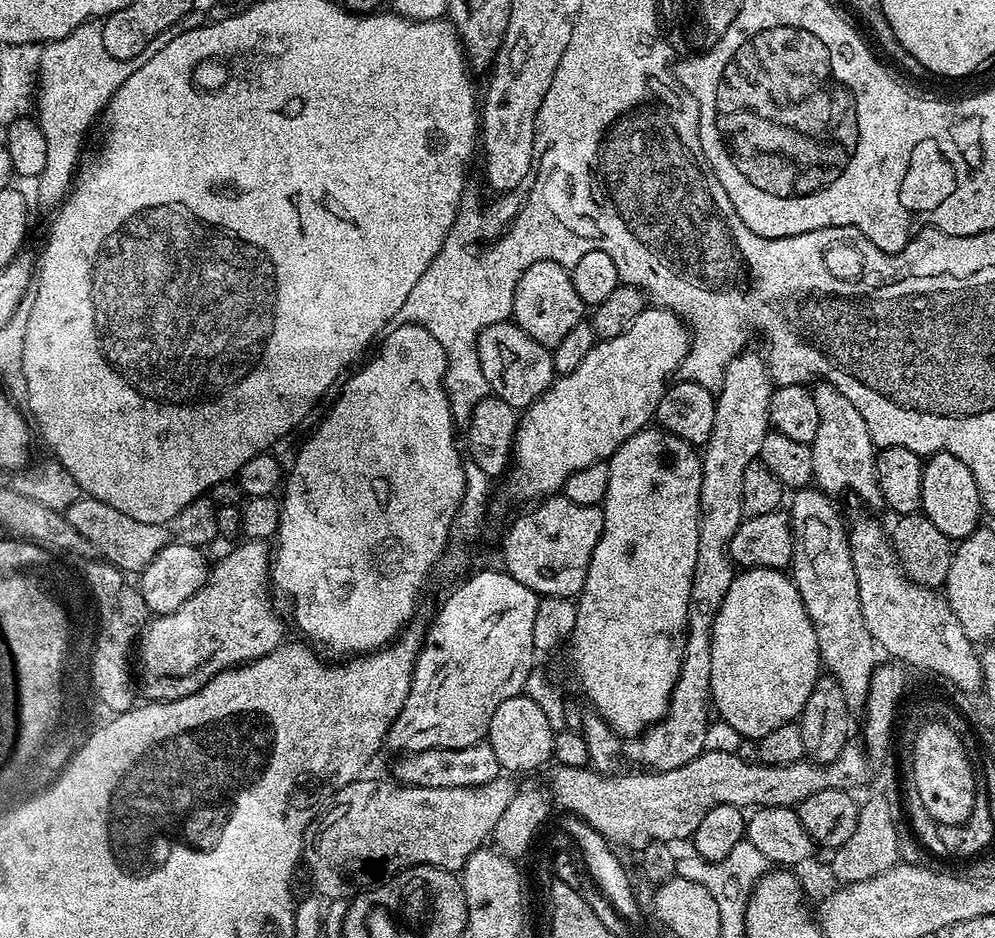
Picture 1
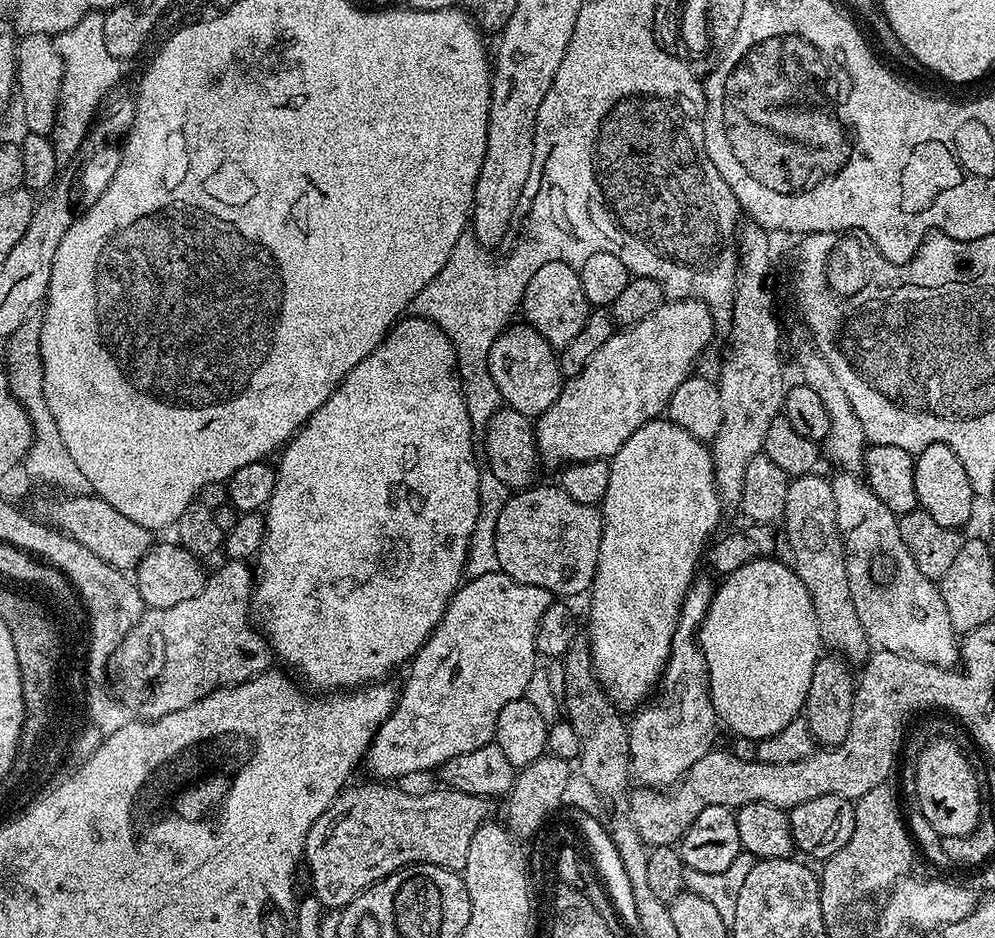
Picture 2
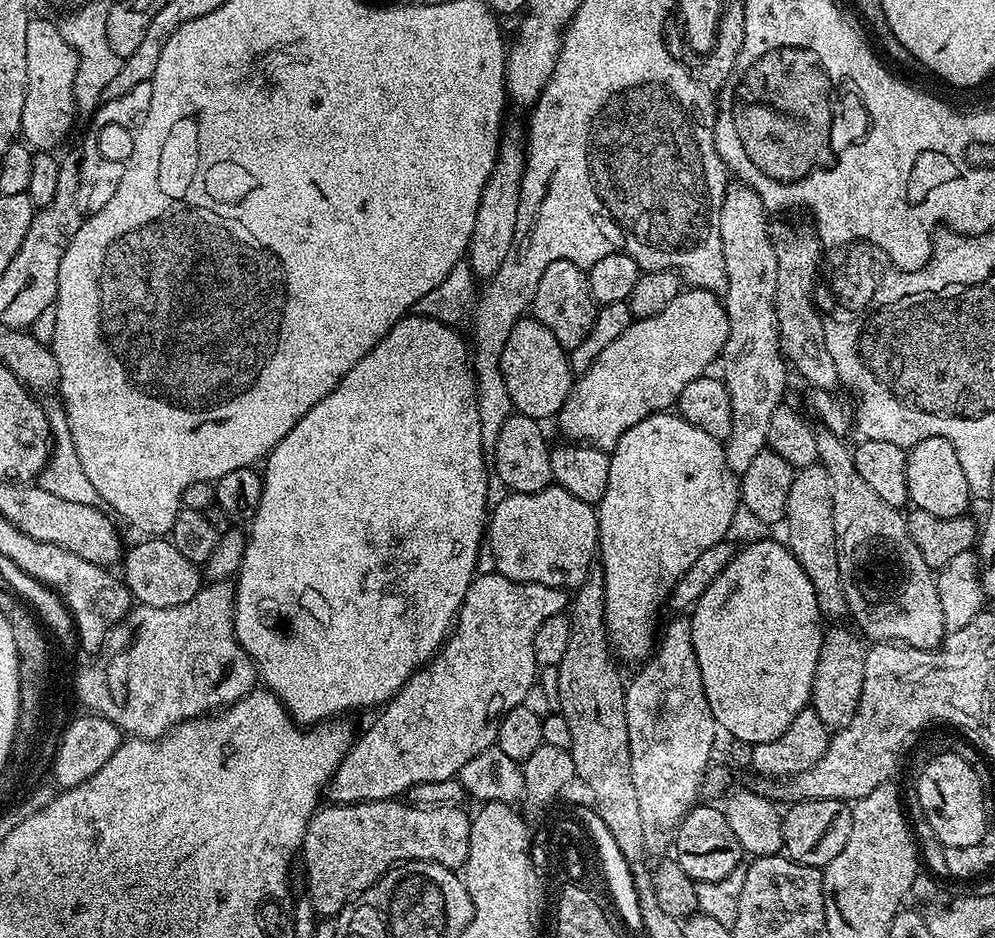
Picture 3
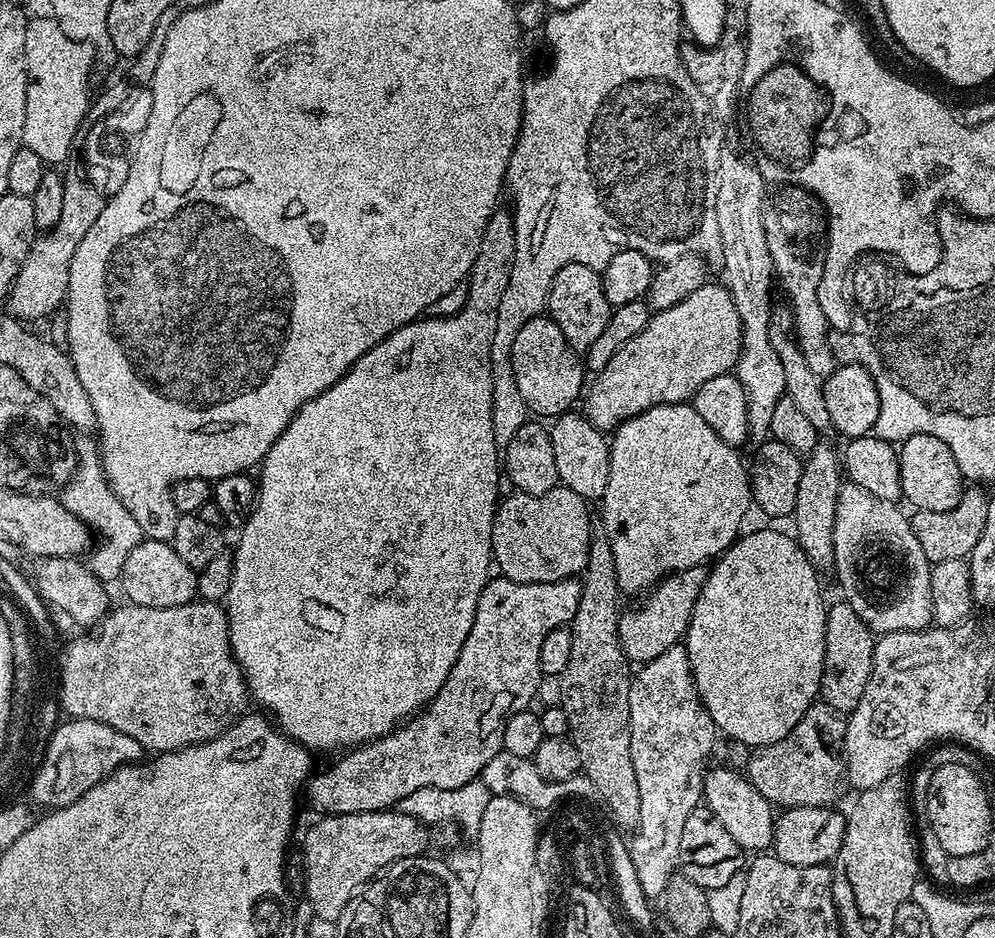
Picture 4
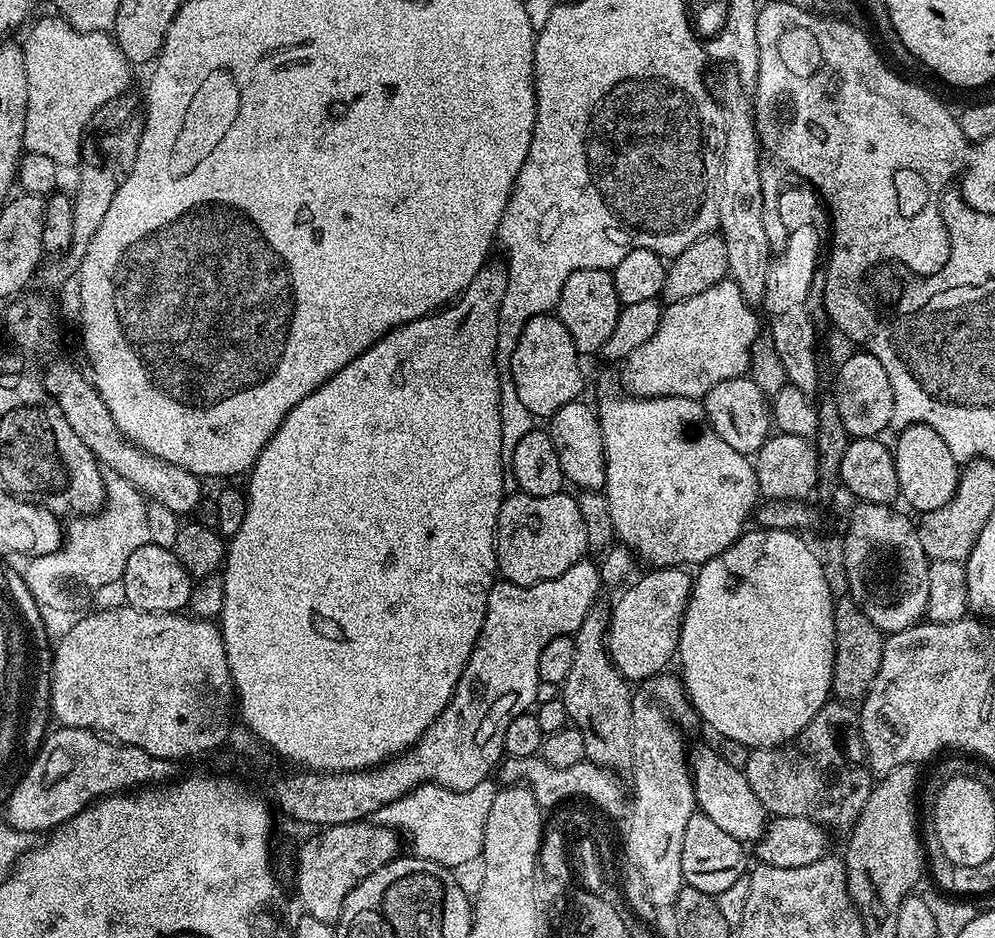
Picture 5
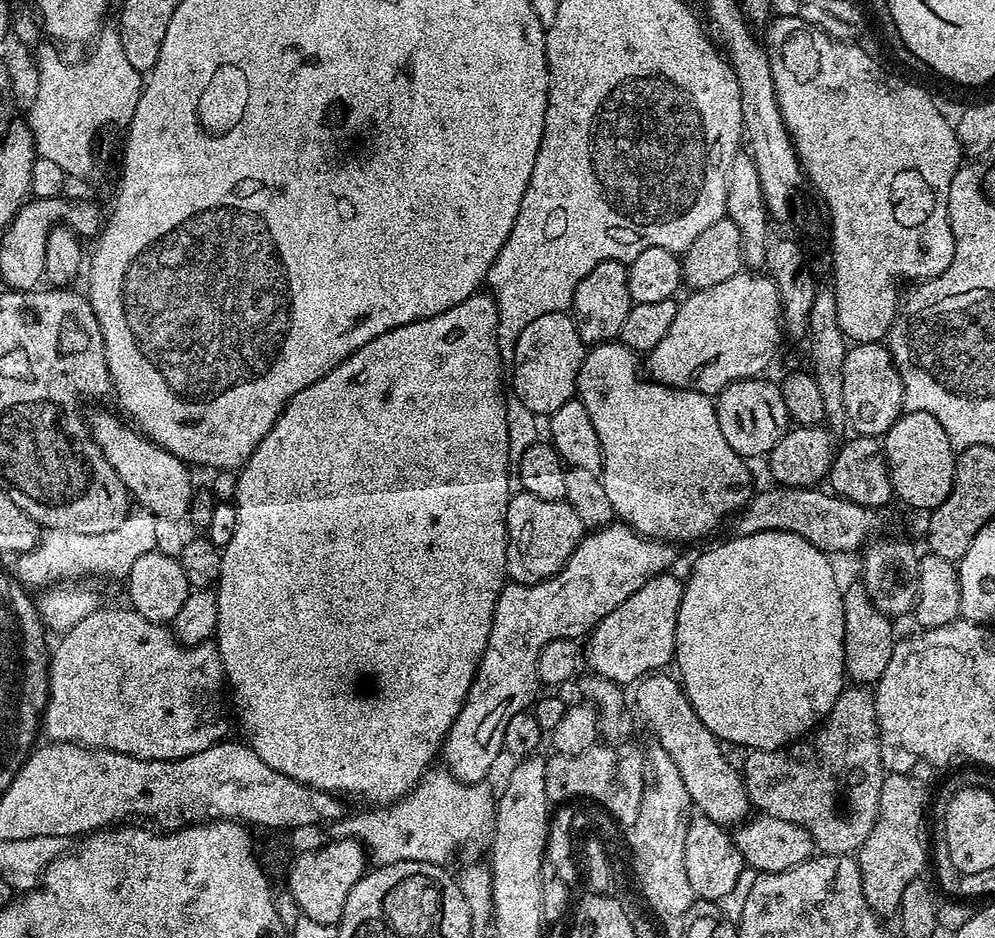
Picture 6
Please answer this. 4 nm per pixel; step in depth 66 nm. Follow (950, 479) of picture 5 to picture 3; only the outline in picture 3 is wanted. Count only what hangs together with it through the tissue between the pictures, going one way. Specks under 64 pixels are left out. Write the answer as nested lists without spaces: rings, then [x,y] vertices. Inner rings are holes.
[[[937,436],[922,438],[922,442],[907,449],[907,454],[908,498],[915,507],[926,510],[926,514],[934,514],[934,518],[958,518],[969,511],[966,473],[962,470],[958,450],[954,450],[949,440]]]

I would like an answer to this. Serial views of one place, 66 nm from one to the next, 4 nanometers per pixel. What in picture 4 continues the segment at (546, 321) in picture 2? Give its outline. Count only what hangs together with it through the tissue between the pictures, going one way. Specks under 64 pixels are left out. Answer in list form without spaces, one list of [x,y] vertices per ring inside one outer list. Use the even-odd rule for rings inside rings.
[[[567,264],[558,270],[558,274],[554,274],[548,291],[546,315],[554,321],[558,330],[562,330],[562,338],[566,338],[568,345],[578,354],[587,353],[598,334],[602,334],[612,310],[612,305],[606,302],[606,290],[602,290],[597,269],[581,264]]]

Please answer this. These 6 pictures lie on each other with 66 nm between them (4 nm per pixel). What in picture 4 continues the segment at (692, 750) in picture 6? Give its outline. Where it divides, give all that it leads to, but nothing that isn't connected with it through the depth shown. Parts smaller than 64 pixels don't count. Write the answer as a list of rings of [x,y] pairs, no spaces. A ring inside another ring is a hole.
[[[715,766],[707,769],[704,778],[703,803],[716,815],[718,822],[726,826],[726,831],[738,842],[738,846],[748,854],[764,854],[771,849],[777,813],[771,800],[762,798],[758,790],[748,781],[747,775],[735,768]]]

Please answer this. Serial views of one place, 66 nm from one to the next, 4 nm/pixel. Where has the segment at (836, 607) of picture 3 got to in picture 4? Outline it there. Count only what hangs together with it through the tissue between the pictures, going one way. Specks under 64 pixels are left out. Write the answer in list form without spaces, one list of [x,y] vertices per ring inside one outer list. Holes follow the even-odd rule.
[[[817,442],[804,460],[802,479],[798,482],[798,502],[794,502],[791,515],[791,519],[796,520],[794,539],[817,570],[831,569],[834,565],[834,526],[841,483],[841,453],[837,449],[835,452],[828,442]]]

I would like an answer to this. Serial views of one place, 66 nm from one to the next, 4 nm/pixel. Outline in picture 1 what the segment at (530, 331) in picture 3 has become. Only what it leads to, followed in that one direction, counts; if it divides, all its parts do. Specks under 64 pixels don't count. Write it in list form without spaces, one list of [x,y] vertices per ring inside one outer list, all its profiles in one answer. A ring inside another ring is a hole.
[[[515,322],[486,326],[486,330],[482,330],[476,339],[476,353],[491,395],[497,396],[511,408],[529,408],[552,385],[551,351],[534,342],[534,338],[530,338],[530,334],[526,334],[526,330],[519,328]]]

